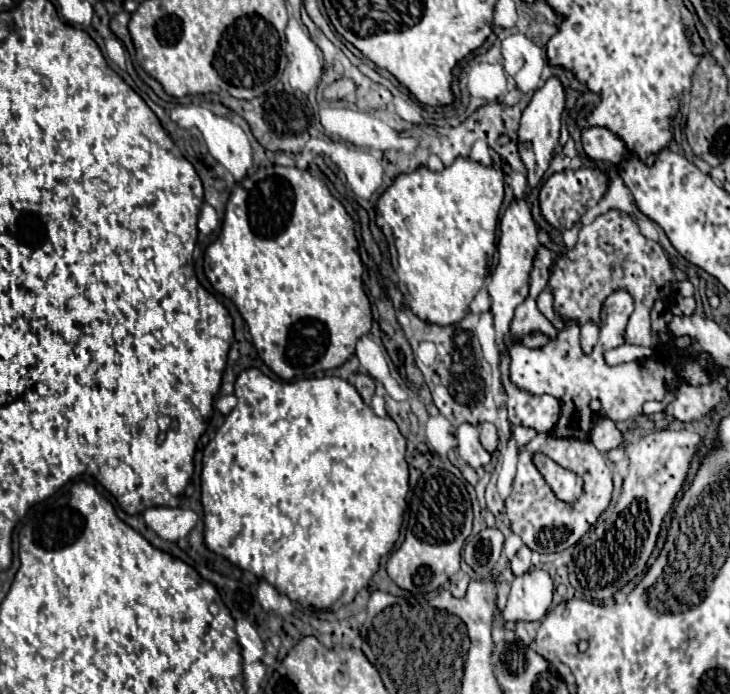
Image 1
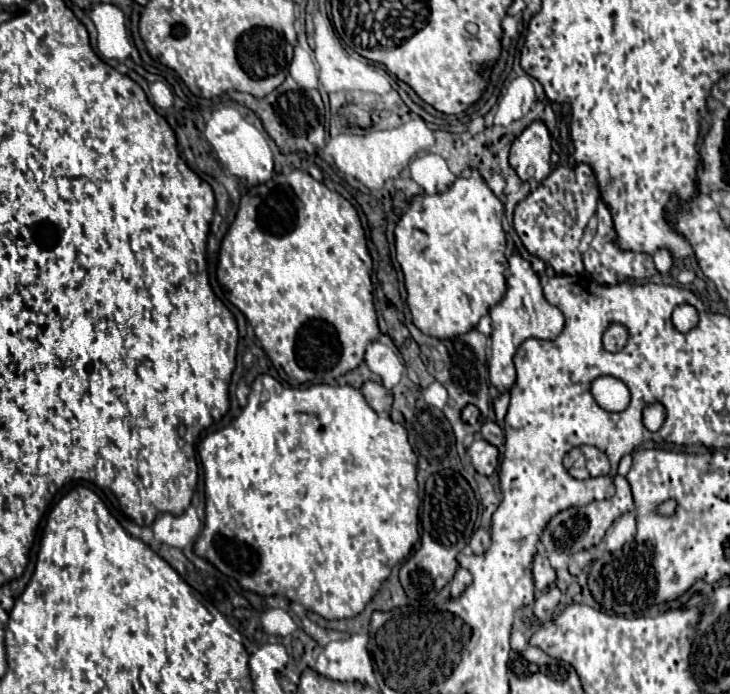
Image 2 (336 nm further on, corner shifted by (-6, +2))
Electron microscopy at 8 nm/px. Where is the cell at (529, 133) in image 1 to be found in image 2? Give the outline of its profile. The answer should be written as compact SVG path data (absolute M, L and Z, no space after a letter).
M542 122L530 124L512 144L510 166L520 180L544 180L550 174L550 134Z

